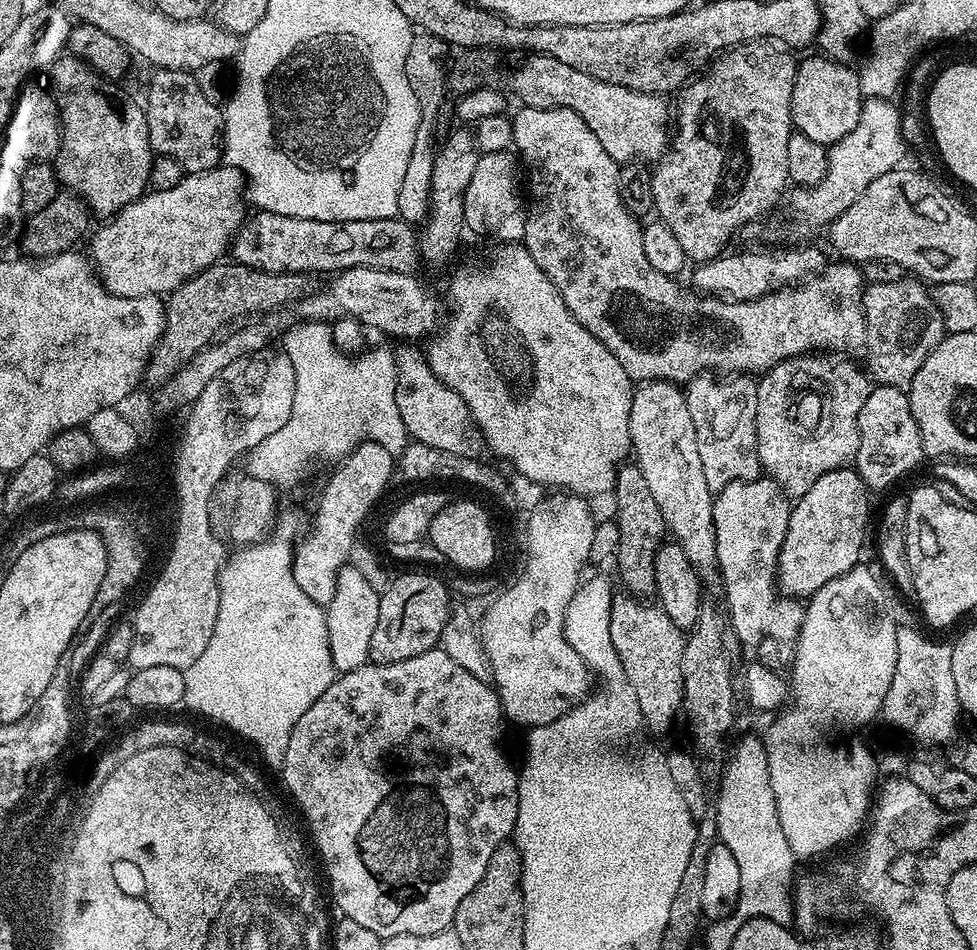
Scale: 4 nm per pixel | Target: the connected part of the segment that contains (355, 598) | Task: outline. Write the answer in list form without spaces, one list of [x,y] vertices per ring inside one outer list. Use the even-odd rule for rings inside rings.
[[[351,564],[338,568],[334,577],[332,600],[326,606],[326,618],[332,664],[339,673],[361,668],[369,661],[369,644],[377,622],[379,605],[379,593],[366,581],[361,571]]]

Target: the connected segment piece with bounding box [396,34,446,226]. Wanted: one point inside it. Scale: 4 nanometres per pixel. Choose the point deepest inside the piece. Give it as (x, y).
(425, 74)

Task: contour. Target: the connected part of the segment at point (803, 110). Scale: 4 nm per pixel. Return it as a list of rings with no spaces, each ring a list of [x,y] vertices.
[[[815,54],[809,60],[800,60],[796,66],[794,90],[792,91],[792,126],[795,131],[806,134],[810,142],[831,146],[846,138],[858,126],[862,107],[860,78],[857,69],[847,68],[847,63],[831,59],[823,54]]]

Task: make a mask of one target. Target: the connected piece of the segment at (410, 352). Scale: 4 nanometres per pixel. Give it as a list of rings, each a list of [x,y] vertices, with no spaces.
[[[402,344],[394,352],[396,359],[397,386],[396,401],[398,414],[402,414],[402,422],[406,426],[409,437],[426,446],[437,447],[438,450],[459,453],[464,440],[460,431],[469,427],[468,408],[456,392],[450,390],[428,366],[427,359],[412,348]]]

